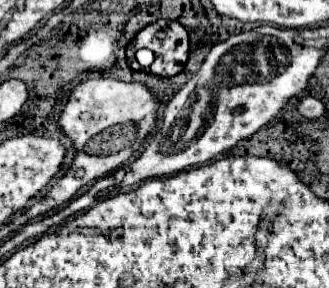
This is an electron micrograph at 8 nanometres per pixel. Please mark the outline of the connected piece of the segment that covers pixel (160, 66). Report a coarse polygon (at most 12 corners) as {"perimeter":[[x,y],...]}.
{"perimeter":[[178,21],[146,25],[126,49],[134,71],[140,47],[156,57],[148,73],[178,75],[190,53],[188,31]]}

